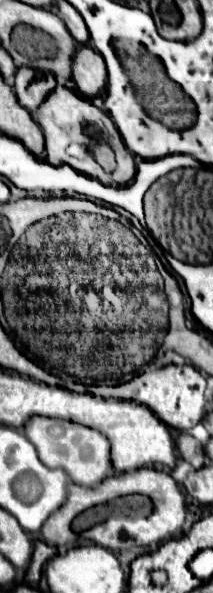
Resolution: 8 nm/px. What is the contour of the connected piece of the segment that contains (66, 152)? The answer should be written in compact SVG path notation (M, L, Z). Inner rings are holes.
M58 86L52 92L52 96L48 96L48 100L44 100L44 104L38 108L36 120L38 120L44 140L46 140L46 162L48 164L52 164L52 166L68 164L76 172L84 172L86 176L96 178L106 186L126 186L134 180L134 174L136 174L134 156L128 152L124 140L120 140L120 134L116 132L116 126L112 124L108 114L102 112L100 108L96 108L90 100L84 100L74 90ZM94 140L102 140L104 144L108 144L114 150L116 162L118 162L116 174L106 174L100 168L100 164L92 158L90 148L92 148Z

